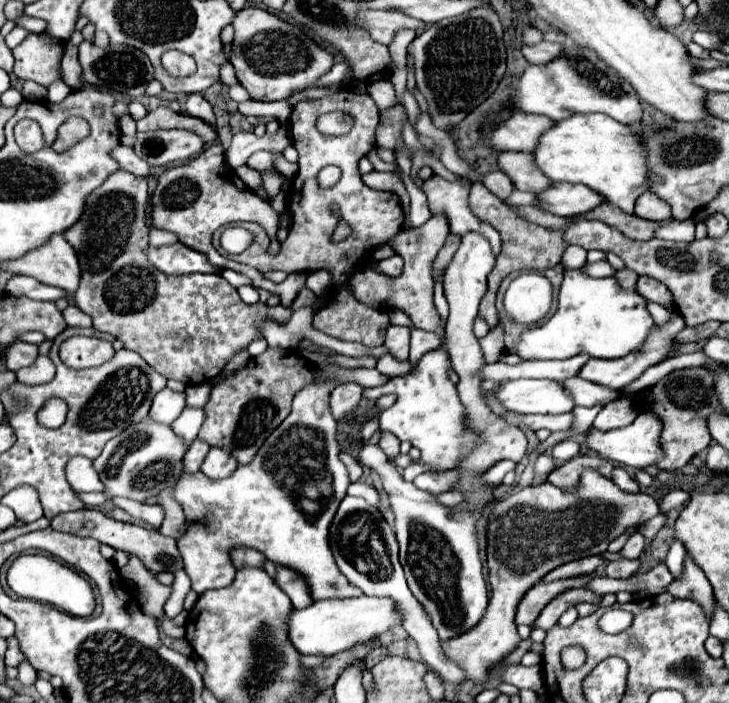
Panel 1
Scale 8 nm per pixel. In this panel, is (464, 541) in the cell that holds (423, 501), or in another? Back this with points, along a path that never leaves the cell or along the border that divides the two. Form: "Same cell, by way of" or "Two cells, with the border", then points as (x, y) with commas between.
Same cell, by way of (441, 525)

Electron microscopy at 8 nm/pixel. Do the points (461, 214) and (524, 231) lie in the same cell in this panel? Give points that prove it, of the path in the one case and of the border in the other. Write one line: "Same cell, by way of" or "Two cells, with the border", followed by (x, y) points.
Two cells, with the border (471, 186), (469, 200), (473, 214), (477, 218), (491, 224), (500, 233), (502, 241), (501, 252), (496, 257)

